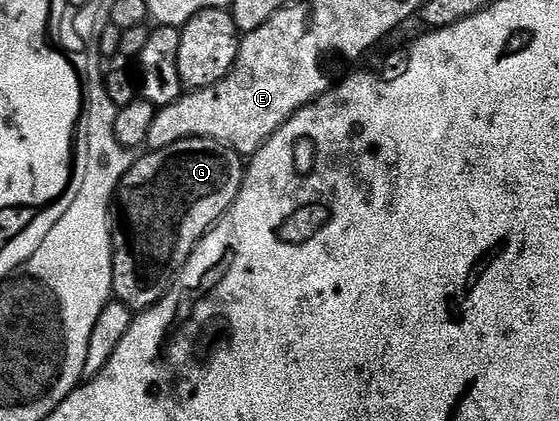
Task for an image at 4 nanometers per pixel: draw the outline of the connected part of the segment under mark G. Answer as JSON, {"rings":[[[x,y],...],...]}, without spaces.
{"rings":[[[183,138],[177,144],[169,144],[169,148],[151,150],[144,158],[136,157],[132,161],[127,175],[123,177],[123,185],[115,189],[113,203],[113,217],[111,220],[111,255],[113,256],[113,294],[118,301],[124,302],[132,312],[148,310],[150,306],[158,302],[171,290],[175,278],[189,260],[189,256],[195,250],[197,243],[213,229],[222,218],[227,215],[227,209],[235,203],[237,196],[243,187],[243,175],[245,162],[236,150],[231,150],[225,144],[214,142],[212,138]]]}

